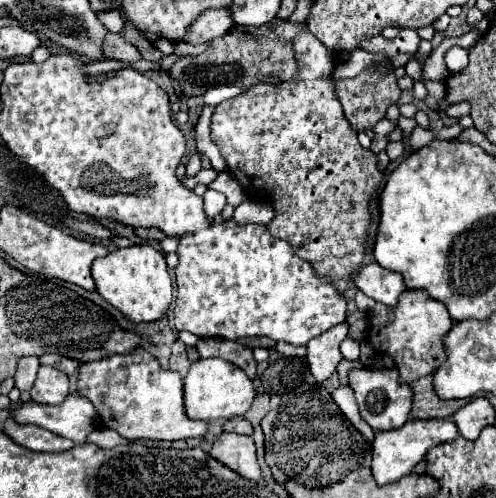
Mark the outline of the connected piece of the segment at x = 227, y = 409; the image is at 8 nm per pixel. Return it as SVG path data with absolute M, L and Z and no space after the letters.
M200 359L190 365L184 377L184 405L192 419L232 419L244 415L256 397L256 389L248 375L224 359Z

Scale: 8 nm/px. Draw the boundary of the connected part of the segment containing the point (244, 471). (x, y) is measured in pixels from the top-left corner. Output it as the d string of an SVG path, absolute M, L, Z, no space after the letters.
M222 433L214 441L210 455L250 481L262 479L262 471L256 459L256 445L252 437L238 433Z

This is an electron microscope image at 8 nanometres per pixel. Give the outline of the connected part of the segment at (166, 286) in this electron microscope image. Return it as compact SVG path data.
M150 243L116 249L96 259L96 263L92 263L92 277L96 281L96 291L136 323L160 319L172 303L172 279L166 259Z

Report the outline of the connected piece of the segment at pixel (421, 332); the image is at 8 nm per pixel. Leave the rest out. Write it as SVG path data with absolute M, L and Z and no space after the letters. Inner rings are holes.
M404 291L396 307L388 307L376 303L376 307L368 313L368 341L376 351L386 351L394 357L396 367L400 371L400 379L406 383L414 383L416 379L436 371L440 363L446 359L444 351L444 335L452 329L454 319L448 315L444 303L436 299L428 299L426 291Z

